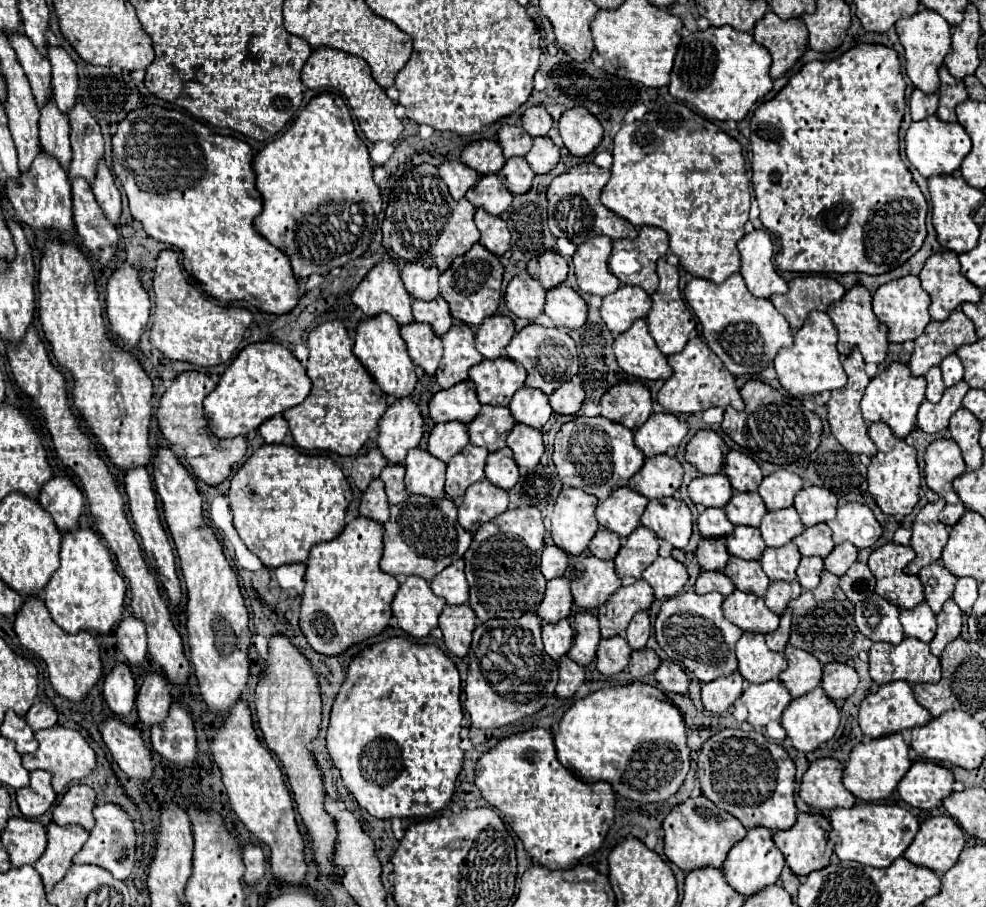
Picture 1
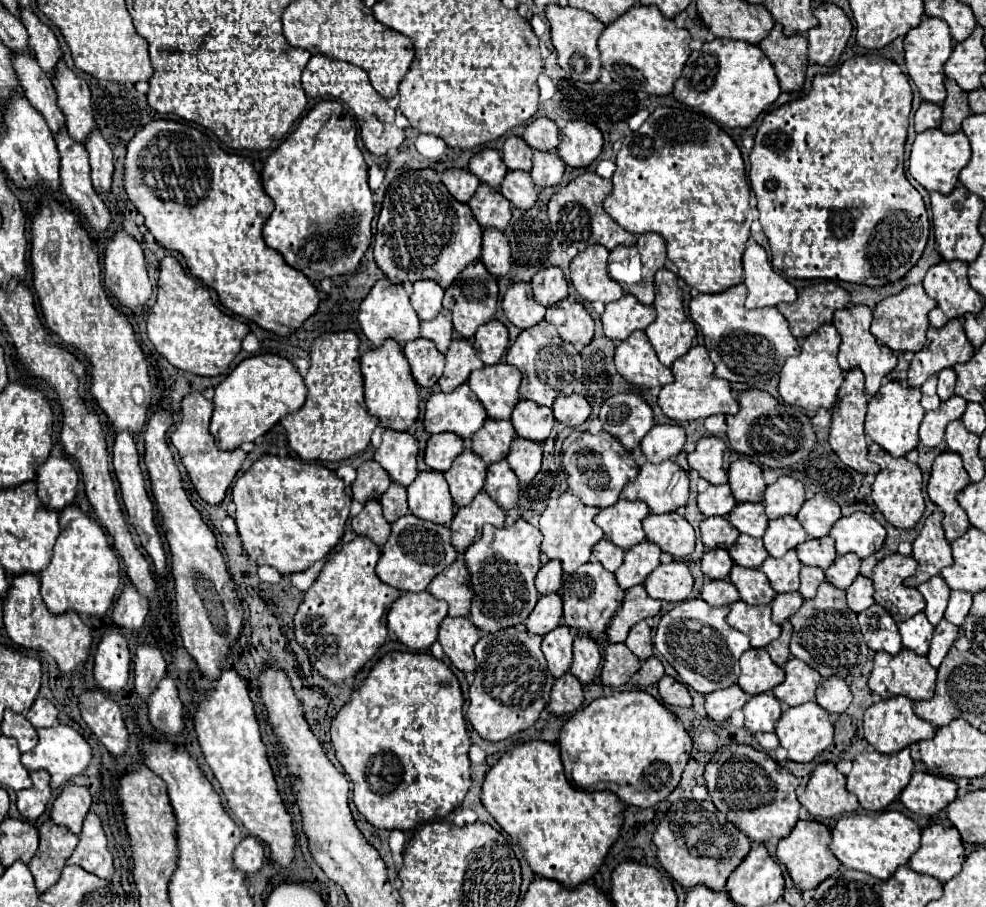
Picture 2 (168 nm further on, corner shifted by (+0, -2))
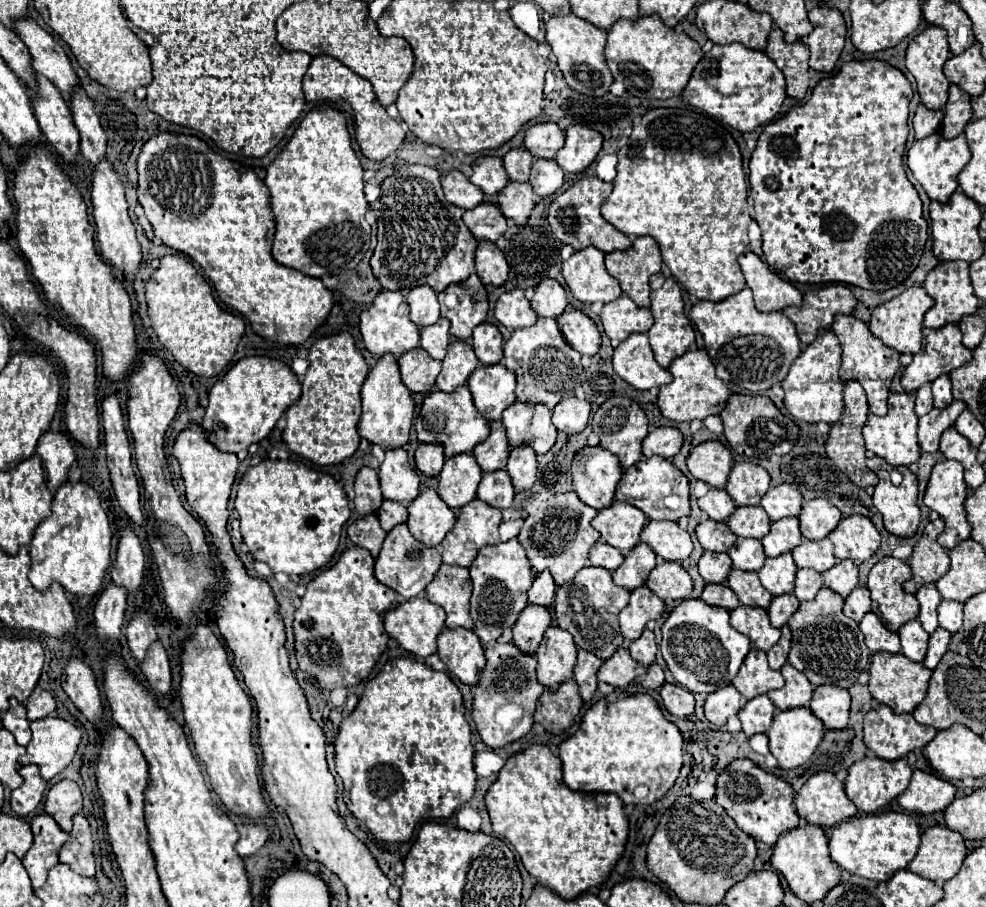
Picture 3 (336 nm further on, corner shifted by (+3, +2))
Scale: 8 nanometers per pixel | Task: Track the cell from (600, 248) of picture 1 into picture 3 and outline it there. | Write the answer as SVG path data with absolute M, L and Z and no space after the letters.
M594 246L574 252L564 264L562 274L572 296L580 302L612 302L622 290L616 278L606 272L604 252Z

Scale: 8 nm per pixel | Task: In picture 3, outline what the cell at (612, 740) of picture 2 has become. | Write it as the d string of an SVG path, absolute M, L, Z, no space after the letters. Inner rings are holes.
M616 690L594 702L582 716L580 728L574 732L574 736L566 738L558 746L564 782L568 788L578 792L612 792L624 804L652 804L674 786L680 774L684 754L682 742L684 740L678 726L662 714L662 708L650 694L628 694L624 690ZM638 786L646 786L648 794L638 798L634 792Z

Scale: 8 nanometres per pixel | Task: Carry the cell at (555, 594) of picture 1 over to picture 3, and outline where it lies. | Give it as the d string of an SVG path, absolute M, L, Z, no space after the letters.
M528 604L516 624L512 626L512 642L516 642L516 646L528 654L534 654L542 636L544 636L544 630L550 626L552 622L552 616L550 616L550 608L548 606L538 606L538 604Z

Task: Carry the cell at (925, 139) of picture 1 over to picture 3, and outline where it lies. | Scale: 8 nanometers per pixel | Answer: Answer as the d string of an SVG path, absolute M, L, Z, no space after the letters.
M934 132L922 140L916 140L912 144L912 148L908 150L908 168L912 170L914 178L920 182L920 186L926 190L926 194L932 198L932 200L938 200L938 202L948 202L948 198L952 196L952 192L956 190L958 186L958 174L960 170L968 164L970 160L970 148L966 144L966 138L964 134L948 140L944 136L940 136L940 132Z

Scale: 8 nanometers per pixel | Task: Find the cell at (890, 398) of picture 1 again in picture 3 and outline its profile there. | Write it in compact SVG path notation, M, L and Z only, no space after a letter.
M890 392L888 398L888 414L886 416L874 416L870 414L864 424L864 440L866 448L874 452L876 456L884 458L892 466L910 466L912 462L918 462L920 458L920 446L918 446L918 416L914 412L914 394L908 392Z

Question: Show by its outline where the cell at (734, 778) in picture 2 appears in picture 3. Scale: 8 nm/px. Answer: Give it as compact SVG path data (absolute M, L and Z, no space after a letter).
M732 760L716 778L716 802L736 822L736 826L750 834L756 842L774 846L782 832L796 828L800 818L792 804L794 788L782 778L756 766L752 760Z

